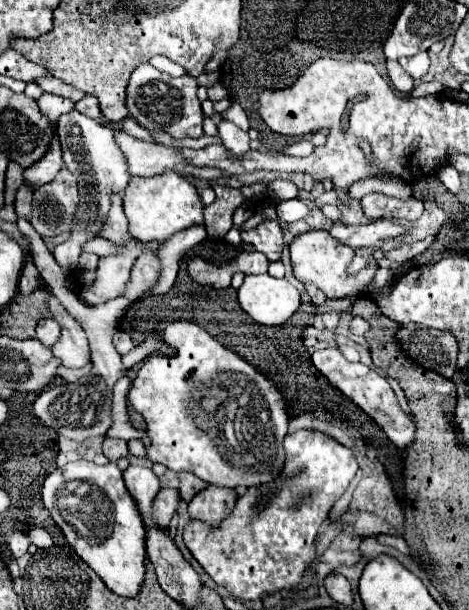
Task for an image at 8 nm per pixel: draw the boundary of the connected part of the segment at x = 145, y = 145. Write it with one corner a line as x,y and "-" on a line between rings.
115,131
115,139
127,157
131,175
155,177
155,175
161,175
163,171
171,169
185,177
193,177
193,179
209,181
209,183
231,177
225,171
219,171
213,167
189,165
189,161
185,161
185,157
181,157
181,147
177,147
177,145
163,145
163,143
155,143
155,141
135,139
135,137
127,135
125,131

